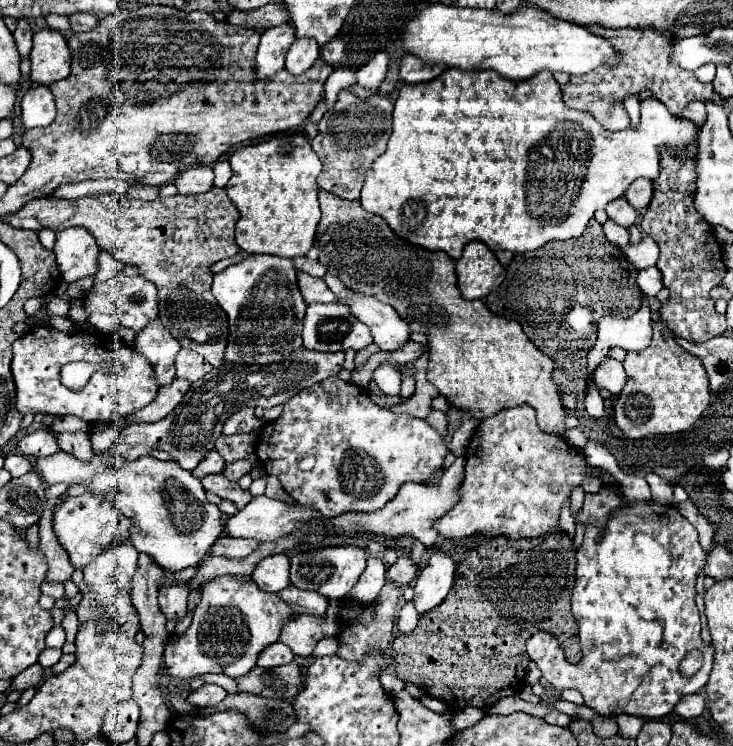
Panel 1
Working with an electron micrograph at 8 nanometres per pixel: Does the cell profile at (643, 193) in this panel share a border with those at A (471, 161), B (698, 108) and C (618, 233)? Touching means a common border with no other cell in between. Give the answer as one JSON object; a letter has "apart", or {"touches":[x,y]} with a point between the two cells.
{"A":{"touches":[634,180]},"B":"apart","C":"apart"}

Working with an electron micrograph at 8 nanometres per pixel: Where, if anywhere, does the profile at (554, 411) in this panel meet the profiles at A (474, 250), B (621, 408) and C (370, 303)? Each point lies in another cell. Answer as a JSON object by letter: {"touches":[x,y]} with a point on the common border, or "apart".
{"A":{"touches":[458,286]},"B":"apart","C":{"touches":[387,304]}}

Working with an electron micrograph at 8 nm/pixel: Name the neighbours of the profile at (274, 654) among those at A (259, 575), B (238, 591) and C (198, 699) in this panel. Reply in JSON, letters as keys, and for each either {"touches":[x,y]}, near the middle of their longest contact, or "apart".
{"A":"apart","B":{"touches":[263,650]},"C":"apart"}

